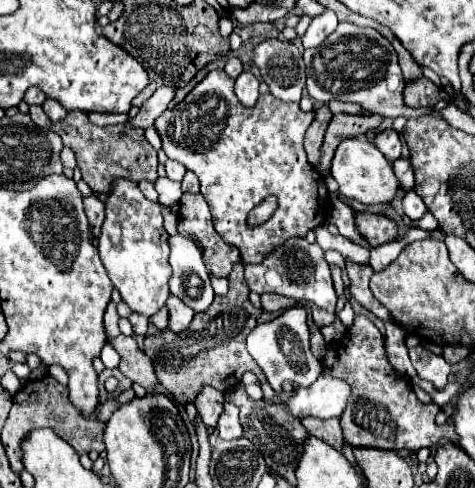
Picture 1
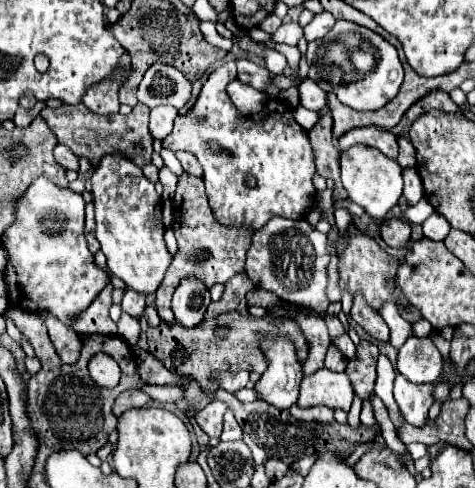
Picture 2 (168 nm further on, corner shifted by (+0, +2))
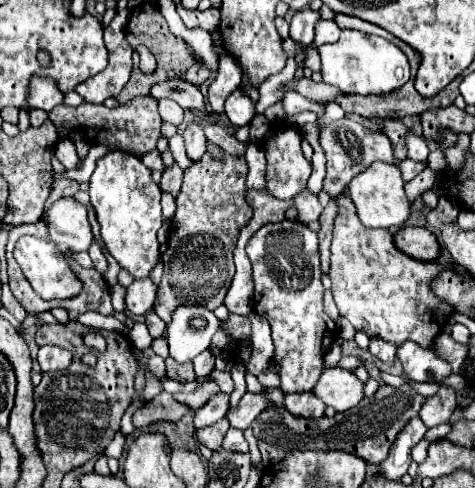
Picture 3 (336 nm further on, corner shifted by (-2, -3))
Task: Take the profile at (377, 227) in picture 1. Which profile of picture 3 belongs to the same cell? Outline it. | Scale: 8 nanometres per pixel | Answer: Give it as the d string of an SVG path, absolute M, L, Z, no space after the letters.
M402 228L394 234L396 246L416 260L438 260L442 246L428 228Z

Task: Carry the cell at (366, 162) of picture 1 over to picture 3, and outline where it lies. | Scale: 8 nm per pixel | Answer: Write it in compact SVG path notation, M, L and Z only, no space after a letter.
M376 162L366 172L358 174L348 186L350 198L358 210L358 218L366 228L398 228L412 214L412 202L404 192L404 180L400 170L394 164Z

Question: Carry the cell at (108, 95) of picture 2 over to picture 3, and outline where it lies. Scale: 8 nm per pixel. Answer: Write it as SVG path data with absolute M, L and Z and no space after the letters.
M128 8L118 10L110 26L104 28L104 44L108 50L108 66L96 76L76 86L76 92L94 104L102 104L106 98L116 96L130 78L132 72L132 48L124 38L124 28L128 22Z

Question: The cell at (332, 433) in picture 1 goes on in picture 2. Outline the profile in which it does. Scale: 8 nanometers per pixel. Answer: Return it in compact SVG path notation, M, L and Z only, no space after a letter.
M294 405L288 411L290 411L290 415L294 415L296 419L302 419L302 421L318 421L318 423L332 423L334 421L334 411L326 405L316 405L316 407L308 407L308 409Z

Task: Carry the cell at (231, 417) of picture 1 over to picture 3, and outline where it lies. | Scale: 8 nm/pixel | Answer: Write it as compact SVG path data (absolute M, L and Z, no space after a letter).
M236 428L228 430L222 446L224 446L224 450L232 450L232 452L248 452L248 442L244 438L244 432L236 430Z

